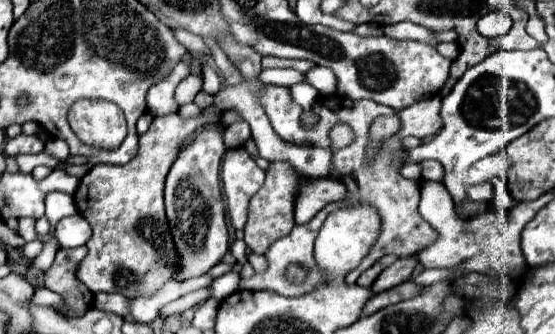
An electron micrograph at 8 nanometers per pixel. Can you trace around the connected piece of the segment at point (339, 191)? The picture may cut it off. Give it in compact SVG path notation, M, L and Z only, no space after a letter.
M305 179L299 185L297 197L295 197L295 223L303 225L311 221L311 217L321 211L327 203L343 199L347 193L345 185L341 181L333 179Z

